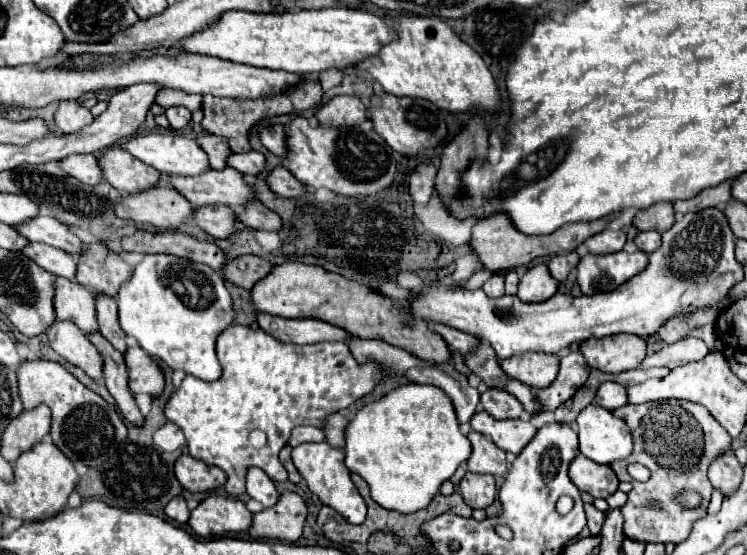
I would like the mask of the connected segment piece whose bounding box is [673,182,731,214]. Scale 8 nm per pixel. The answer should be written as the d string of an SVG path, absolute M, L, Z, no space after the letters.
M723 182L719 186L703 190L701 194L697 194L691 200L679 200L679 202L675 202L673 208L679 214L699 212L699 210L705 210L705 208L723 208L719 204L729 202L729 198L731 198L731 182Z

